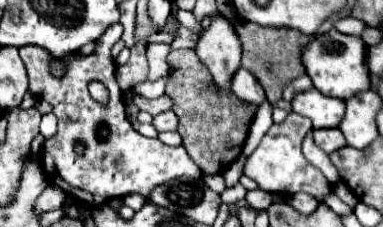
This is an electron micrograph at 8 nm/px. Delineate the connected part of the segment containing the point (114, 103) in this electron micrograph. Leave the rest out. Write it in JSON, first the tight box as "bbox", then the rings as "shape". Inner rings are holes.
{"bbox":[19,23,201,207],"shape":[[[121,23],[111,25],[97,39],[97,47],[91,55],[69,57],[67,73],[61,79],[55,79],[49,73],[47,67],[51,57],[49,53],[45,53],[45,49],[35,45],[19,49],[19,55],[27,67],[29,91],[35,97],[51,103],[53,113],[59,121],[57,133],[51,139],[45,139],[43,153],[41,153],[41,167],[45,169],[49,183],[61,187],[65,195],[71,197],[75,203],[87,203],[91,207],[101,205],[113,197],[125,197],[129,193],[149,195],[153,187],[183,175],[201,177],[201,169],[187,155],[185,147],[169,147],[159,139],[141,137],[131,127],[125,115],[123,91],[115,81],[115,61],[111,59],[111,47],[121,35],[123,35],[123,25]],[[89,81],[101,81],[107,87],[109,91],[107,103],[99,103],[89,95],[87,91]],[[101,123],[109,127],[107,139],[97,137],[95,129]],[[75,143],[81,143],[85,147],[81,155],[75,153]]]}

